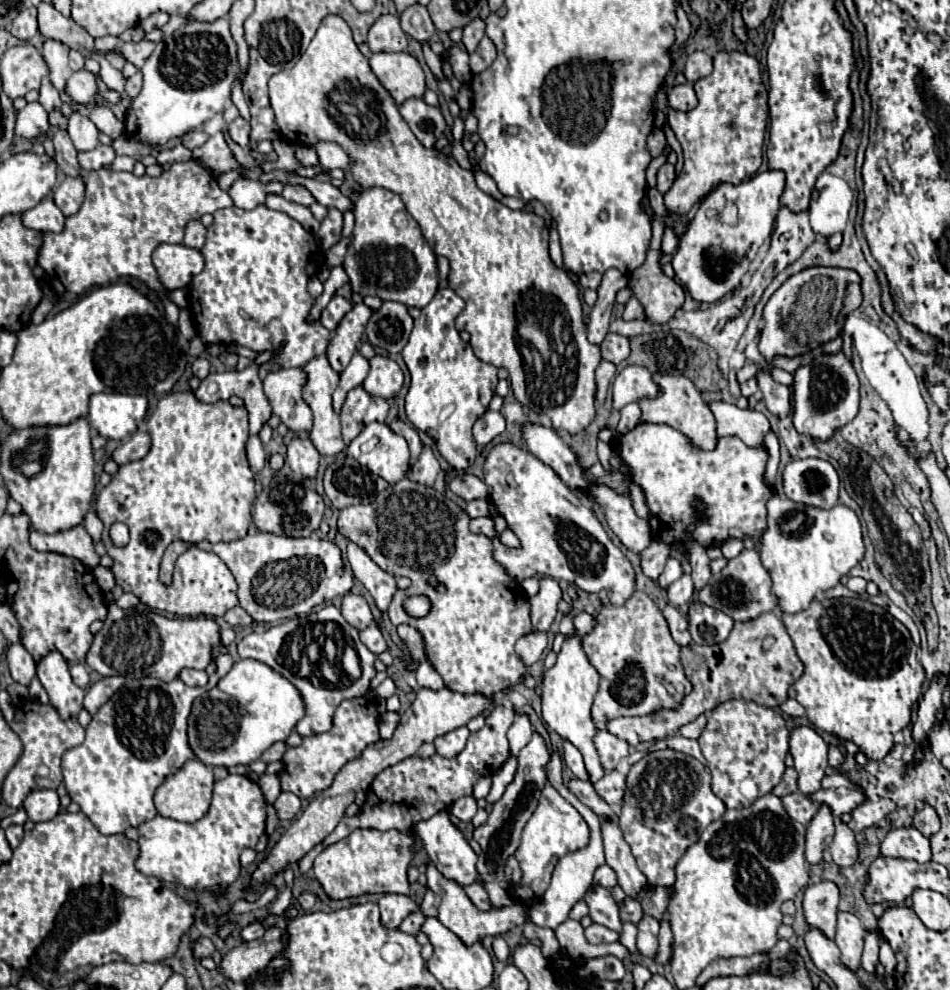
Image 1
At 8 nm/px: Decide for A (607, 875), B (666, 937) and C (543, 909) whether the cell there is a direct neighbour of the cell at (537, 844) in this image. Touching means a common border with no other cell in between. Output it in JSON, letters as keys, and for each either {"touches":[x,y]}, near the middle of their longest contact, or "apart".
{"A":"apart","B":"apart","C":{"touches":[569,852]}}

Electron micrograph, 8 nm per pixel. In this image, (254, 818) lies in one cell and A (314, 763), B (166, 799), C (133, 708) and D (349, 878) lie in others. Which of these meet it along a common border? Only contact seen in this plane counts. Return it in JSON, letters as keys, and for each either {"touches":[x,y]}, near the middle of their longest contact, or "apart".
{"A":"apart","B":{"touches":[199,818]},"C":{"touches":[146,820]},"D":"apart"}

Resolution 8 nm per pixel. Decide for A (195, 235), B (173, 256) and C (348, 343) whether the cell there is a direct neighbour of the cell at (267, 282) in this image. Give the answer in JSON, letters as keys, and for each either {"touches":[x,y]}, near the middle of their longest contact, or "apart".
{"A":{"touches":[205,238]},"B":{"touches":[201,270]},"C":{"touches":[328,343]}}

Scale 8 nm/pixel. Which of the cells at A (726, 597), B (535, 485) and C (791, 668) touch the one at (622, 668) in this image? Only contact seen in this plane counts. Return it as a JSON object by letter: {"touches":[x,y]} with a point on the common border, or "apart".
{"A":"apart","B":{"touches":[626,599]},"C":{"touches":[664,707]}}

